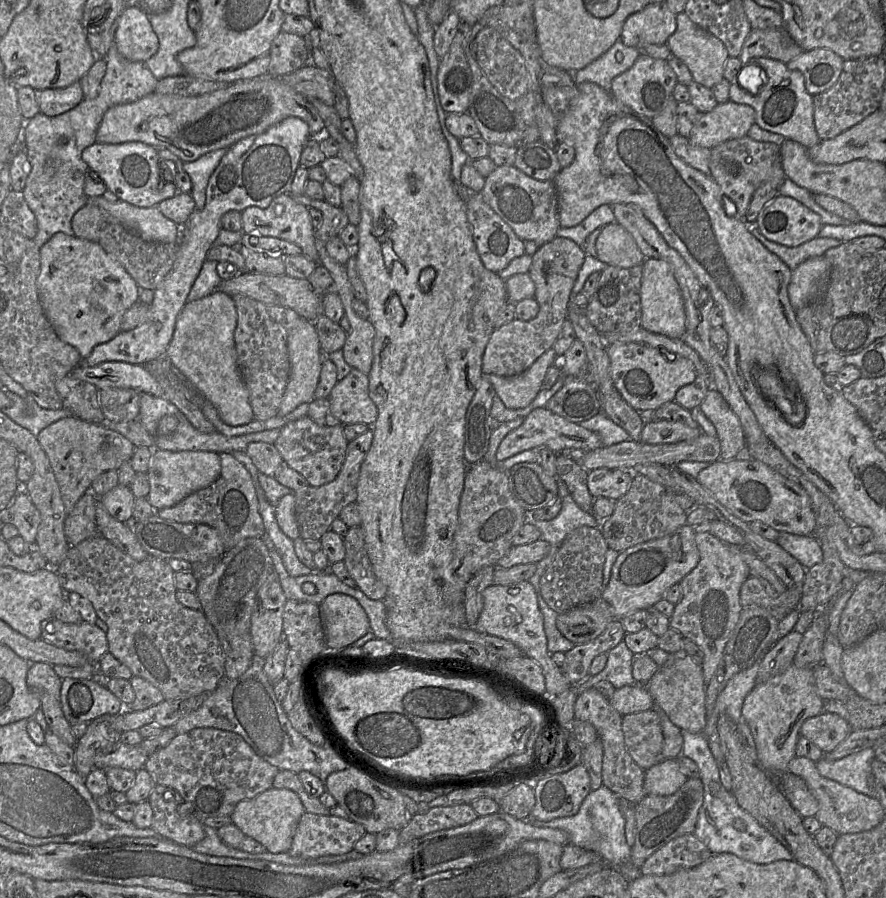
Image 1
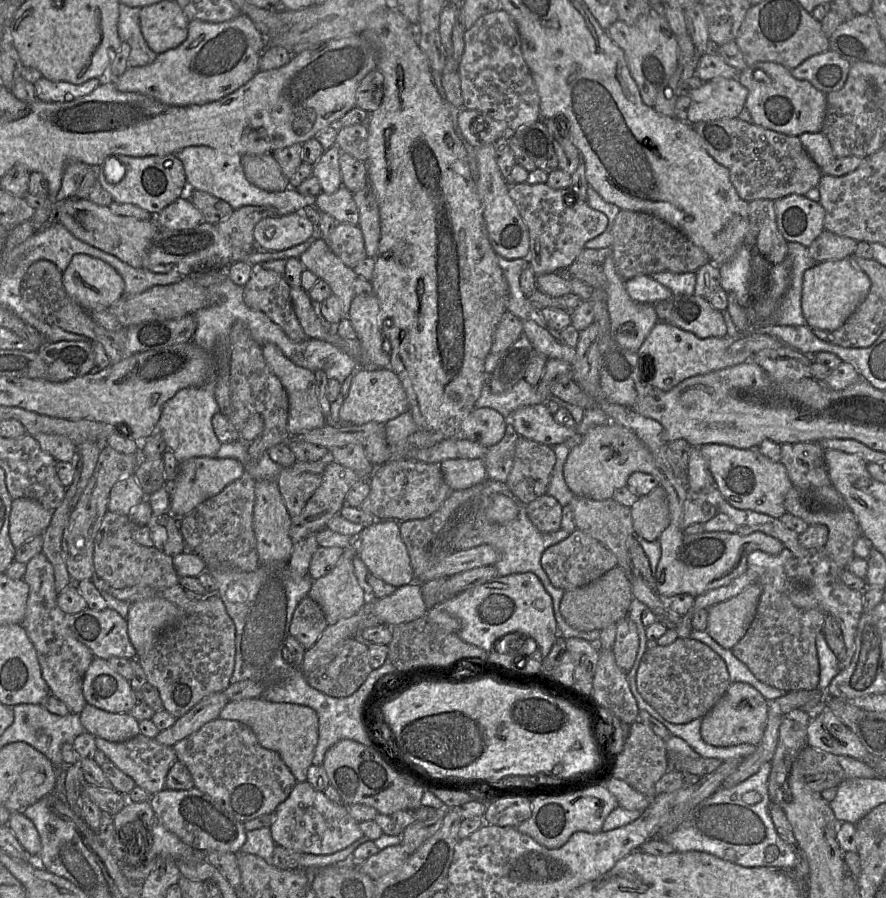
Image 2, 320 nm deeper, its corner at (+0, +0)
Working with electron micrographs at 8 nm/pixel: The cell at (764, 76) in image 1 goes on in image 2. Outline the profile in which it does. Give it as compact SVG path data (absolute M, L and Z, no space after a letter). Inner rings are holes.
M760 62L739 72L737 79L749 91L745 108L753 124L787 136L821 132L826 115L826 94L810 82L794 78L787 67L775 62Z

